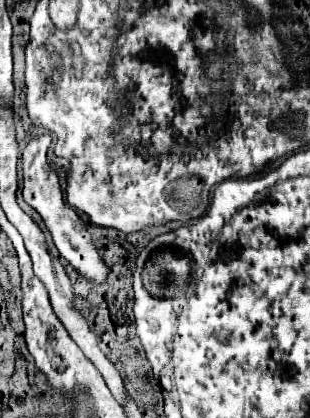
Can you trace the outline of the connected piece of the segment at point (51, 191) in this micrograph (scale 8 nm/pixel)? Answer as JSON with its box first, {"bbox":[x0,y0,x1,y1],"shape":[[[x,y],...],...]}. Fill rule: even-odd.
{"bbox":[23,135,109,285],"shape":[[[41,135],[41,137],[33,139],[23,151],[23,199],[43,217],[61,257],[65,257],[73,265],[73,269],[79,271],[85,279],[99,285],[107,279],[109,267],[105,265],[101,253],[97,251],[97,247],[91,239],[91,233],[87,233],[87,225],[81,221],[81,217],[75,213],[75,209],[71,209],[63,201],[63,193],[61,193],[59,181],[55,177],[55,171],[49,167],[47,157],[45,157],[49,143],[51,143],[51,137]]]}

